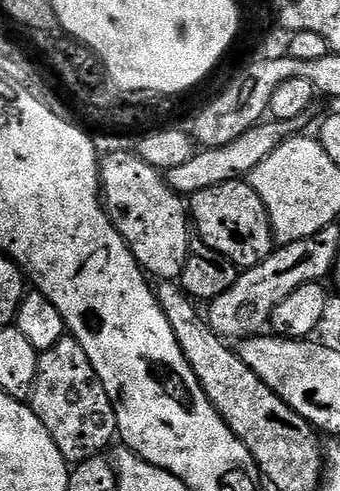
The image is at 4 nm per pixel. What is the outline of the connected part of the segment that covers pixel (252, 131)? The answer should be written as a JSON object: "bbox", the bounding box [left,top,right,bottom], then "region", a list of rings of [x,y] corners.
{"bbox":[166,118,306,196],"region":[[[299,118],[293,122],[278,122],[275,120],[264,120],[259,125],[252,126],[244,135],[238,136],[230,145],[224,147],[210,147],[208,149],[200,148],[193,153],[190,160],[186,160],[186,164],[178,164],[178,168],[170,168],[166,171],[166,181],[170,189],[175,194],[181,196],[191,196],[202,192],[202,188],[214,188],[223,182],[234,182],[243,179],[245,176],[251,175],[254,168],[258,168],[258,164],[262,164],[262,160],[266,160],[266,156],[270,156],[270,152],[274,152],[286,138],[291,138],[306,124],[304,118]]]}

